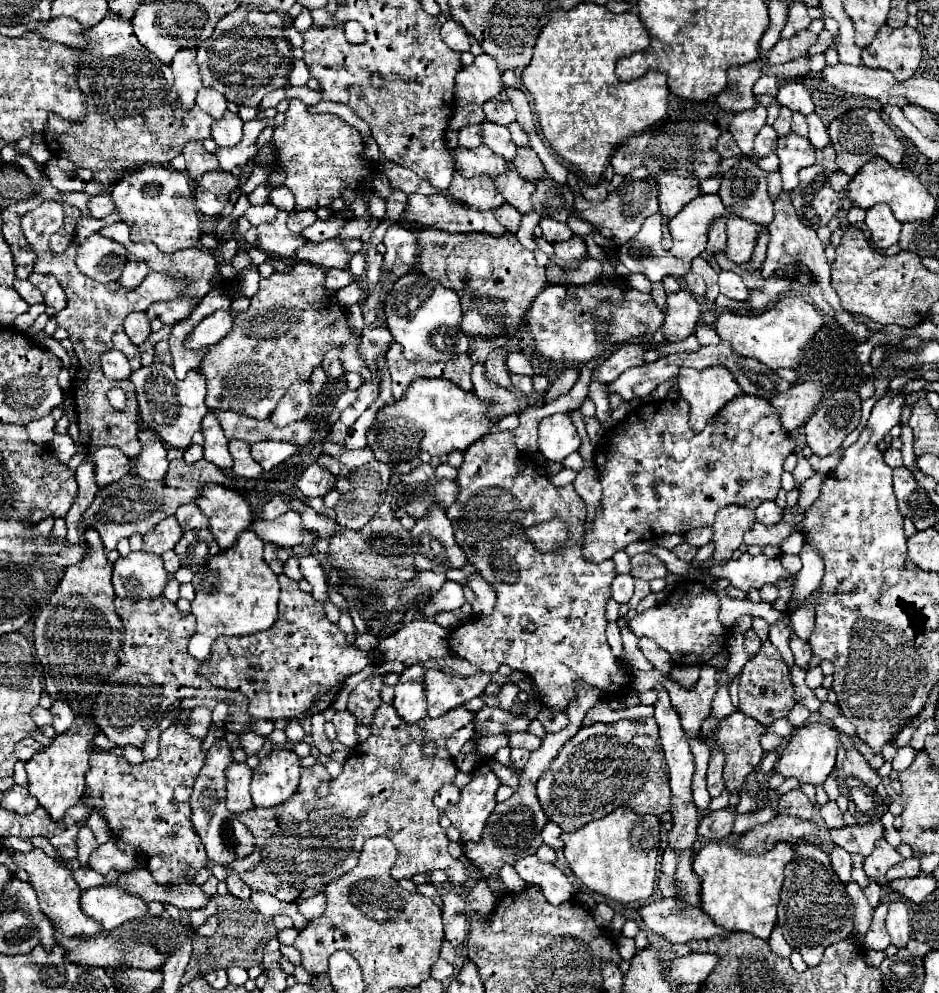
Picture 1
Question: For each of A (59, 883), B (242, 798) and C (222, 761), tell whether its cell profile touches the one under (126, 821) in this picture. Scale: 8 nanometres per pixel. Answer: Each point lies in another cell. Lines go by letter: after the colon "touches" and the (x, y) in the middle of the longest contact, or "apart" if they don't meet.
A: apart
B: apart
C: touches (191, 809)

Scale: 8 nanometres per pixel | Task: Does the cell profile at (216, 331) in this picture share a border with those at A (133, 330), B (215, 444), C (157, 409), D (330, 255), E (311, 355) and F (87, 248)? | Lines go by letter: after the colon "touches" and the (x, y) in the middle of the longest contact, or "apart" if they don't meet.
A: apart
B: apart
C: apart
D: apart
E: touches (224, 336)
F: apart

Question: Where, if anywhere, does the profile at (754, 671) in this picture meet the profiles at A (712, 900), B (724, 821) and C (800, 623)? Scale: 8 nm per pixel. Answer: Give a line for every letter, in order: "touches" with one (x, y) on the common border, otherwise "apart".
A: apart
B: apart
C: apart

